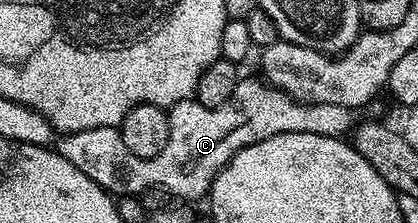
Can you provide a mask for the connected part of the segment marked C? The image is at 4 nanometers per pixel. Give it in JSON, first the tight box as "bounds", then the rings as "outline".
{"bounds":[55,77,354,203],"outline":[[[249,77],[238,80],[235,91],[223,107],[208,109],[196,101],[180,101],[179,104],[172,106],[168,110],[169,114],[169,134],[167,135],[167,147],[159,151],[151,159],[143,159],[135,155],[123,143],[120,128],[117,127],[97,127],[79,133],[67,133],[60,138],[61,142],[55,145],[57,152],[62,153],[67,159],[67,163],[75,163],[87,179],[95,179],[99,187],[103,187],[111,195],[118,198],[130,195],[140,195],[148,189],[166,189],[174,198],[180,199],[185,203],[194,203],[208,194],[210,187],[213,186],[215,175],[229,162],[243,147],[251,147],[255,143],[263,143],[263,139],[271,139],[275,135],[284,133],[314,133],[315,135],[327,135],[328,137],[344,138],[346,134],[354,128],[354,110],[343,107],[342,105],[311,105],[304,101],[295,101],[288,93],[283,93],[279,89],[274,89],[272,85],[264,80]]]}

